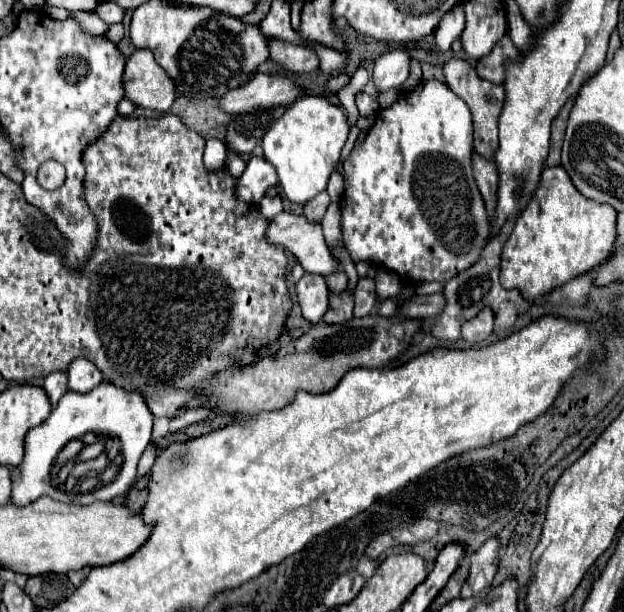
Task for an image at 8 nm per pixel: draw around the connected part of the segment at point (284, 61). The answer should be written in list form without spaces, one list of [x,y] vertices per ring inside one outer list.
[[[272,38],[268,42],[268,50],[270,50],[270,60],[274,64],[278,64],[288,74],[310,72],[310,70],[318,68],[318,58],[308,48],[300,48],[300,46],[294,46],[290,42]]]

